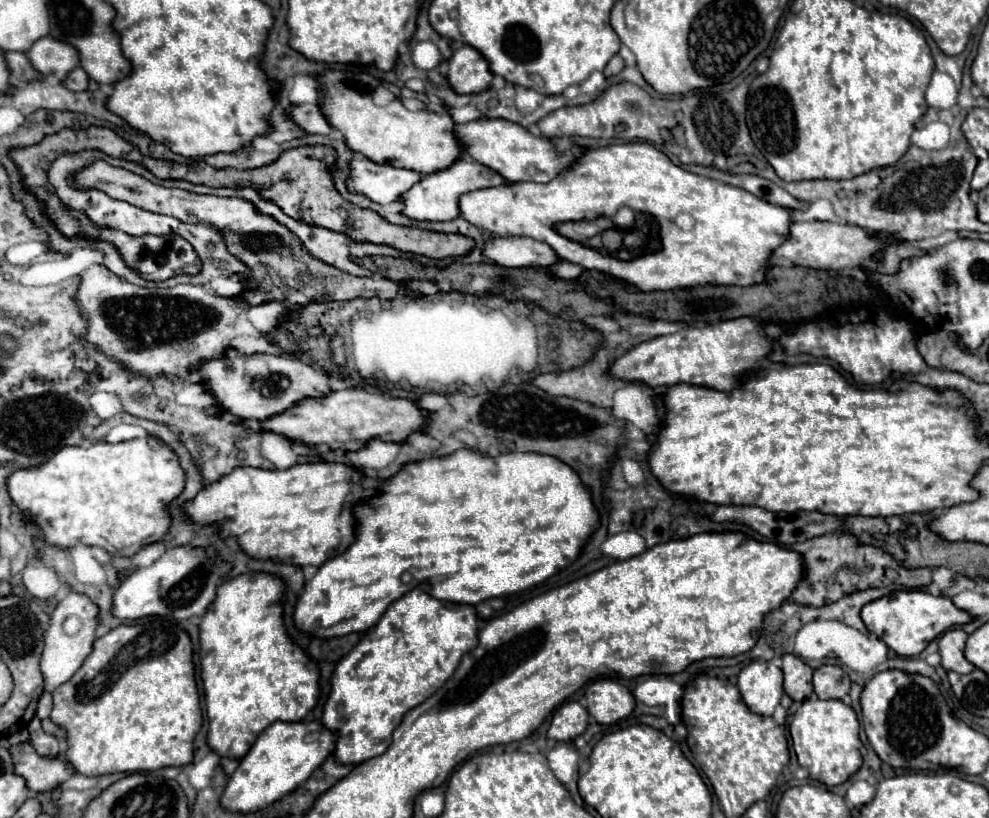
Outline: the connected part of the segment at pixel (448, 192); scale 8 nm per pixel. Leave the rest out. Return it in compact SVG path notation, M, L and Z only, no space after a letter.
M463 156L447 170L427 174L423 176L421 182L417 182L409 192L403 194L403 204L407 214L413 220L431 220L431 222L449 222L459 218L459 196L463 192L473 192L479 188L493 188L495 184L507 184L499 172L491 172L491 168L483 168L483 164L478 163L470 156Z

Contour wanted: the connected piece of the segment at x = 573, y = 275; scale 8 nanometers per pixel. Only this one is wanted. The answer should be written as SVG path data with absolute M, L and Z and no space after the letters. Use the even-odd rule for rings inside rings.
M567 261L554 264L548 270L553 276L563 280L576 280L585 271L580 265Z

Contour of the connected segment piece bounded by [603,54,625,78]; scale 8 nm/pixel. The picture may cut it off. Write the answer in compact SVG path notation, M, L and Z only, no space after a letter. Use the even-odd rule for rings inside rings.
M615 54L611 60L609 60L609 64L605 66L605 70L603 70L603 74L609 78L609 76L615 76L615 74L619 74L621 70L623 70L623 66L625 66L625 62L623 62L623 58L619 56L619 54Z

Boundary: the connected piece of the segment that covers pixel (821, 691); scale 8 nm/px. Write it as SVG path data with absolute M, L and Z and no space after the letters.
M825 664L825 666L821 666L821 668L815 670L815 674L813 674L813 686L815 686L815 694L821 700L843 698L845 694L849 694L851 680L849 680L849 676L845 674L845 670L841 666Z

